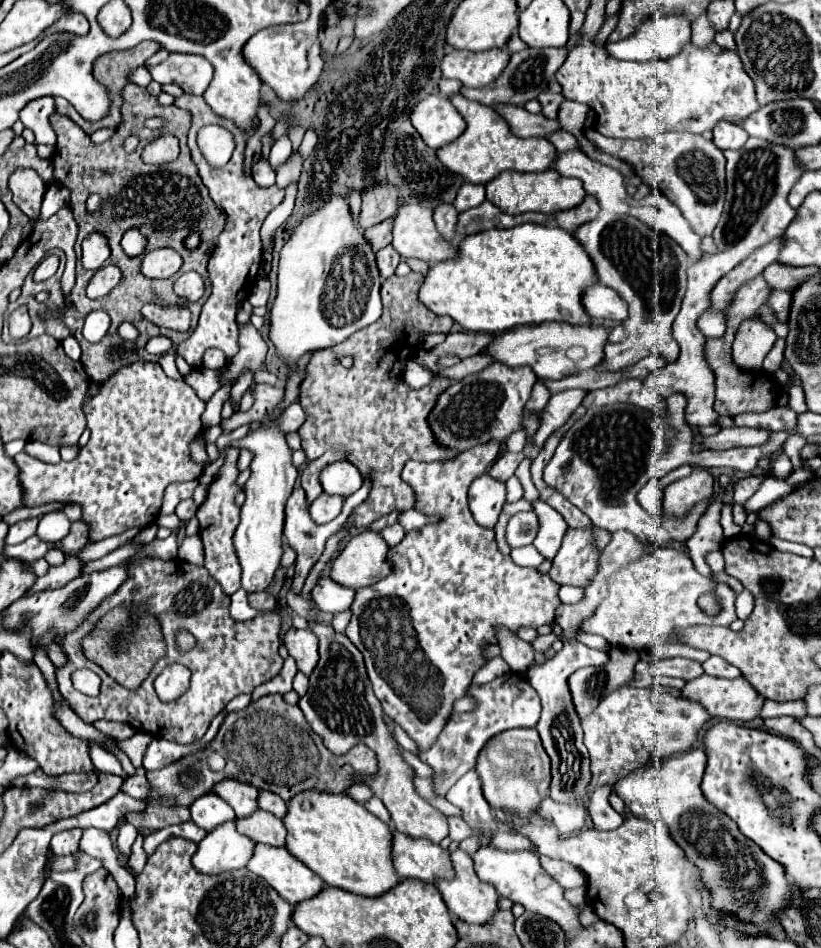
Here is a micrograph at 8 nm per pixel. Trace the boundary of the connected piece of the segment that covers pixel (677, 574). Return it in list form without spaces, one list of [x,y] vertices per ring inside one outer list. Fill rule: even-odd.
[[[657,549],[653,553],[653,559],[647,559],[647,555],[641,561],[629,563],[623,569],[619,569],[615,575],[609,577],[609,593],[607,597],[601,601],[601,605],[595,609],[595,613],[591,617],[585,619],[583,623],[583,631],[585,633],[595,633],[601,635],[609,641],[609,645],[619,645],[619,647],[627,647],[627,649],[635,649],[635,651],[651,651],[653,647],[661,645],[661,643],[679,643],[681,639],[681,631],[693,625],[731,625],[737,615],[735,615],[735,593],[723,585],[723,583],[715,583],[703,575],[699,575],[691,563],[691,559],[687,555],[683,555],[681,551],[675,549]],[[711,593],[719,599],[721,603],[721,611],[717,615],[709,615],[699,607],[699,597]]]

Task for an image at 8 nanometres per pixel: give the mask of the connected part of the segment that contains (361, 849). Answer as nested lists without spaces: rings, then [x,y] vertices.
[[[303,791],[287,801],[287,813],[281,821],[287,829],[285,847],[289,853],[315,871],[327,885],[377,897],[399,883],[399,875],[395,875],[391,863],[389,827],[349,795]]]

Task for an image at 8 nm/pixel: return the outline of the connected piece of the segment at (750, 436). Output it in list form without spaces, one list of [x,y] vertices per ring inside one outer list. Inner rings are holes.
[[[731,427],[723,429],[721,433],[707,437],[705,447],[713,451],[733,449],[733,447],[749,447],[749,445],[765,445],[771,439],[773,431],[765,429],[751,429],[751,427]]]

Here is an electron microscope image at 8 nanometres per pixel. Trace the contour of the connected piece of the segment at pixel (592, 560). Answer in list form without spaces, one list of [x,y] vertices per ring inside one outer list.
[[[569,529],[563,547],[559,549],[559,557],[553,559],[549,575],[559,585],[583,587],[595,575],[597,559],[599,553],[591,545],[591,533]]]

